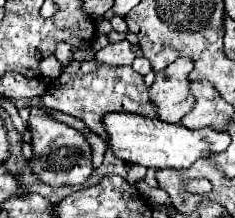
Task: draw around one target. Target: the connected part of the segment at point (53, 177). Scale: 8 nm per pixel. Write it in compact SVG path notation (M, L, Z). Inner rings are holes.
M31 106L31 118L29 118L29 130L33 138L33 152L37 160L31 160L33 172L51 186L79 186L87 182L87 178L93 174L93 164L91 164L91 146L85 138L83 132L57 122L53 116L47 114L45 108L41 106Z

